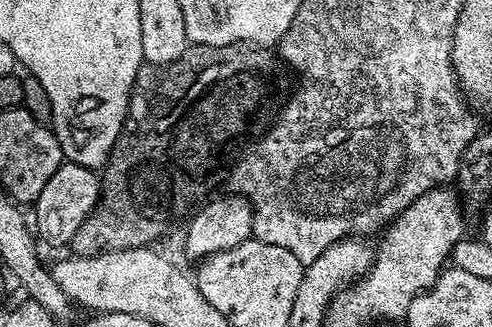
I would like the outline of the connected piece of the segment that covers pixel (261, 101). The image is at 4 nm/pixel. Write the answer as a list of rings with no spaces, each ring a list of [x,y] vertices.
[[[246,40],[223,46],[190,44],[175,62],[142,63],[135,74],[121,132],[99,176],[97,204],[69,241],[68,251],[80,257],[156,245],[173,216],[200,194],[205,179],[220,166],[225,151],[252,126],[253,120],[268,121],[278,111],[277,64],[279,60],[272,47]]]

